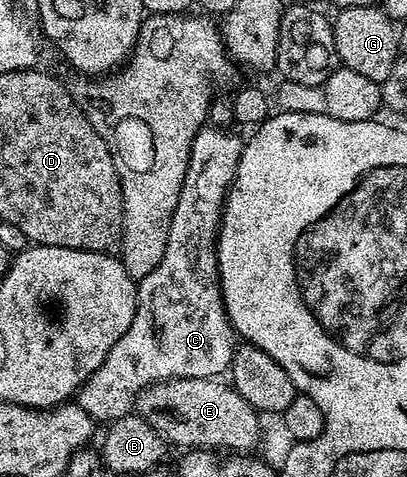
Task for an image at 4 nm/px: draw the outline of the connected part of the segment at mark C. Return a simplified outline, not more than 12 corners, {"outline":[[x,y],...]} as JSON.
{"outline":[[243,140],[190,150],[164,257],[132,325],[83,381],[95,421],[164,379],[234,359],[218,228]]}

